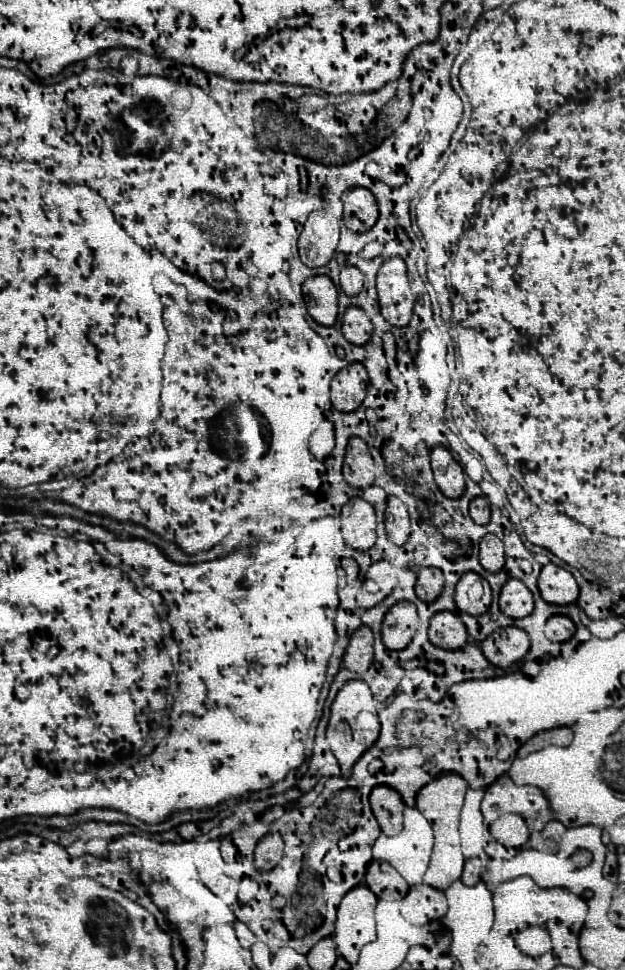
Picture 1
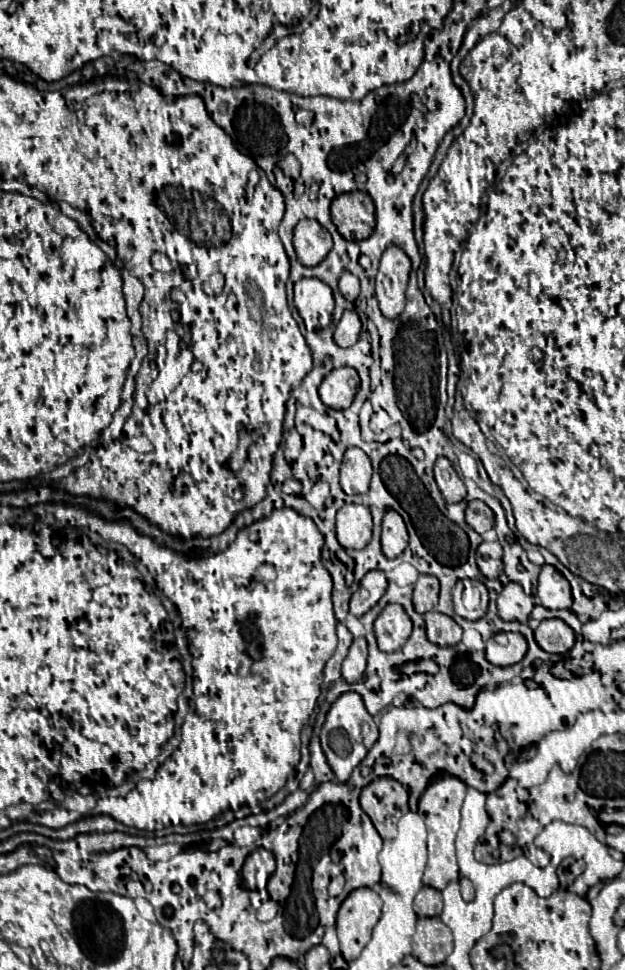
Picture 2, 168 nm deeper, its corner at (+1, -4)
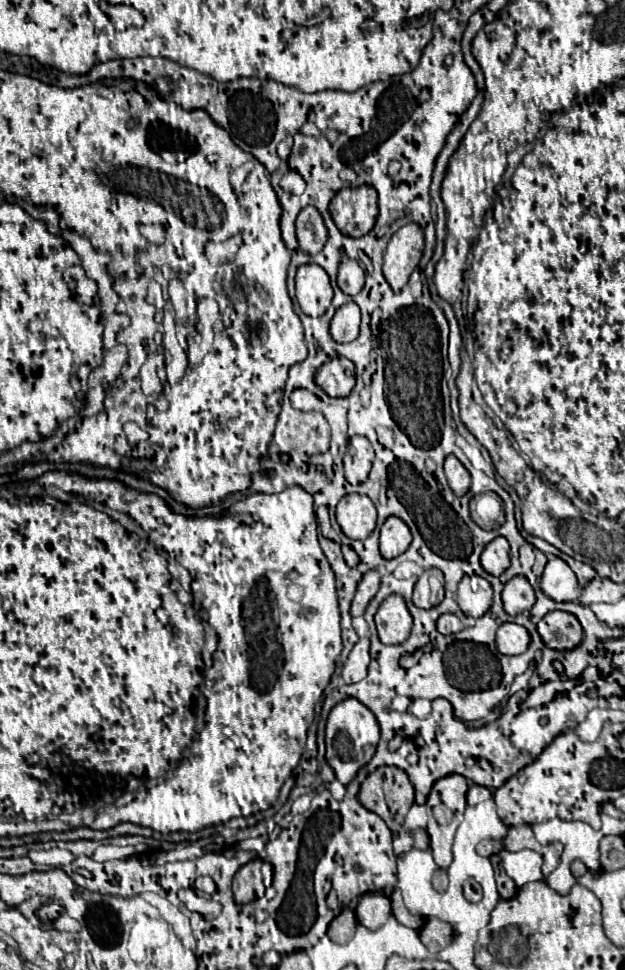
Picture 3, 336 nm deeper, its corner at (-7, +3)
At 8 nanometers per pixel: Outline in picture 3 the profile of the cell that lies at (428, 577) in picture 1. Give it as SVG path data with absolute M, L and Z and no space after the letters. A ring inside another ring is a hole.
M432 568L432 570L426 570L426 572L418 578L418 582L414 584L412 602L414 602L418 608L424 608L424 610L432 608L432 604L430 604L430 584L428 584L428 576L430 576L430 574L438 574L438 578L440 578L440 572L436 572L436 570Z

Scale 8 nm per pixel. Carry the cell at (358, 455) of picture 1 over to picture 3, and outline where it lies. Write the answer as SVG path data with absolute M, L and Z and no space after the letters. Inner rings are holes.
M352 436L344 454L344 476L352 486L362 484L372 468L374 448L364 436Z

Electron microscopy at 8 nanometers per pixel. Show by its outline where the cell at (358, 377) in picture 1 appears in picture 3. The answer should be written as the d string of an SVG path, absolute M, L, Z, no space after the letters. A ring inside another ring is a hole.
M334 358L318 368L314 380L332 398L348 396L356 384L354 364L348 358Z

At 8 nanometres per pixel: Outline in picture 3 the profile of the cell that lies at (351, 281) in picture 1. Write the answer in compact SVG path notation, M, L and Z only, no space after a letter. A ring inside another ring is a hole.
M344 260L338 266L336 282L344 294L356 296L364 286L364 270L360 268L360 264L356 260Z

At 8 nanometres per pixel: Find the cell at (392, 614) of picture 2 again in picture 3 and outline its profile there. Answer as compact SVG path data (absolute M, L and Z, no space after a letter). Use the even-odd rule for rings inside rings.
M398 594L388 596L380 604L374 620L376 620L378 636L384 644L400 644L410 636L412 616L404 604L404 598Z

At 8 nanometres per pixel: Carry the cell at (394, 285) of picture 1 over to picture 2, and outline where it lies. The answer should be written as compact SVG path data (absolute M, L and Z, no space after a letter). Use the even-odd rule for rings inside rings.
M388 247L376 273L376 297L386 319L396 319L406 305L410 259L400 247Z

